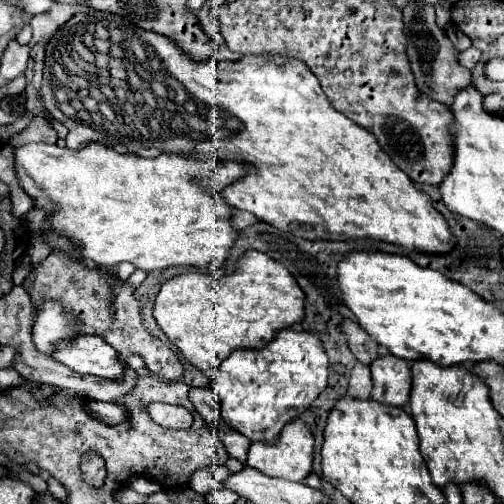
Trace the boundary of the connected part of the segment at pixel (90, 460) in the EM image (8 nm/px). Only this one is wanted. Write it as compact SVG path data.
M90 453L82 459L82 471L84 471L84 477L88 479L88 483L92 487L100 487L104 477L106 477L106 469L104 469L104 461L100 455L96 453Z

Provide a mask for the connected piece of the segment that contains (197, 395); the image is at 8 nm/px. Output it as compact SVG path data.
M212 387L206 389L190 389L190 401L196 407L196 411L206 419L210 429L216 427L228 427L222 417L220 417L220 403L218 403L218 395L216 391L212 391Z

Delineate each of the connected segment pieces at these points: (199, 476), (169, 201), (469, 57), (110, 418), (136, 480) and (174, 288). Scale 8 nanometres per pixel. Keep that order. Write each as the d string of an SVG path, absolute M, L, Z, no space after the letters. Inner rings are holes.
M220 465L220 467L206 467L206 469L200 469L200 471L192 473L192 479L188 481L188 487L194 489L196 493L206 495L208 491L222 489L226 477L228 477L228 469L224 465Z
M26 143L14 147L14 173L20 189L32 197L34 207L46 213L44 235L36 237L28 249L32 265L42 261L50 253L46 233L60 235L80 253L80 259L88 259L98 267L114 267L122 261L132 263L136 269L154 271L172 265L194 267L224 267L228 249L236 241L236 229L230 227L232 207L222 199L222 189L244 175L242 165L236 161L204 163L188 157L164 153L154 159L144 159L132 153L120 155L114 149L90 143L80 151L72 151L60 145ZM196 179L204 179L204 185L196 185Z
M470 47L470 49L458 53L458 59L460 59L460 63L462 63L466 69L474 69L476 63L480 61L480 57L482 57L482 51L476 49L476 47Z
M88 401L88 411L106 425L118 425L126 419L126 411L118 403L104 403L104 401Z
M132 477L130 483L128 483L128 487L140 493L140 495L150 495L150 493L160 491L160 483L150 481L148 477Z
M250 249L238 259L236 269L220 281L212 281L204 271L172 277L156 295L152 313L184 359L206 372L218 369L234 349L262 349L276 331L300 321L304 317L304 293L288 269L266 253Z

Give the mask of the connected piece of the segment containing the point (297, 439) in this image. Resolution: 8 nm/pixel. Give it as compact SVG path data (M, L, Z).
M294 419L284 425L280 437L274 441L254 441L248 449L246 463L268 477L280 477L286 481L304 481L312 469L312 451L314 451L314 437L310 429L300 421Z

